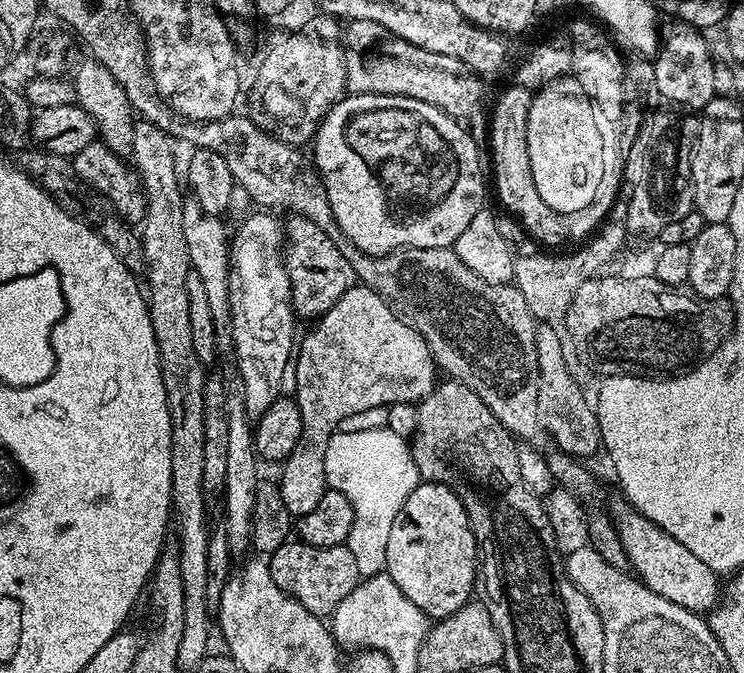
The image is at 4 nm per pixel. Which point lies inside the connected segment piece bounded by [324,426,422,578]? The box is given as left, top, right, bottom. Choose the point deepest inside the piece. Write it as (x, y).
(374, 468)

